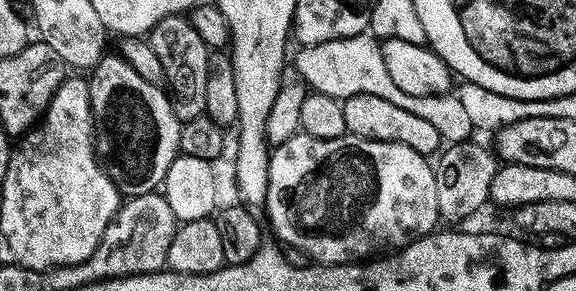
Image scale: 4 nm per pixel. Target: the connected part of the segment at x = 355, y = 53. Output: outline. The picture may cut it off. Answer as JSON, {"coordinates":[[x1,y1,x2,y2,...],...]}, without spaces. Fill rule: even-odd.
{"coordinates":[[370,35,350,37,344,41,330,41,313,45,302,50,299,57,299,73,306,86,321,96,334,97,340,103,347,103,350,97,371,97,375,101,397,103,397,107,405,107,409,115,417,115,417,119,425,119,433,123,437,131,441,131,444,142,459,145,463,141,472,140,476,136,472,120,465,111,464,104,458,96,418,97,405,95,385,68,383,46]]}

